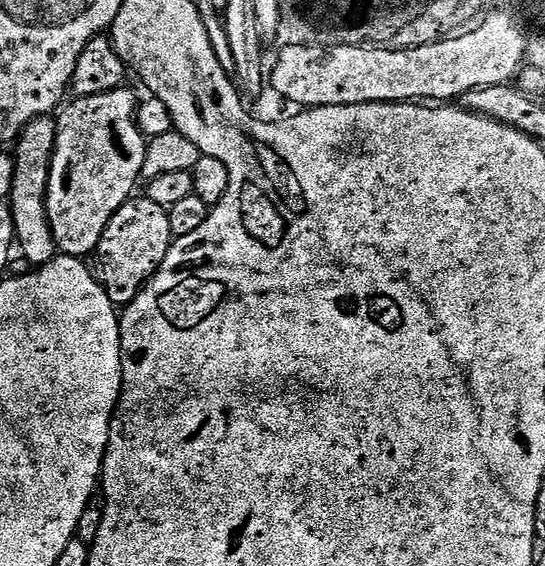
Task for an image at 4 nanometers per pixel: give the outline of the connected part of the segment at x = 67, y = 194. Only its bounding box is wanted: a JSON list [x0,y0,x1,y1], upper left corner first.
[48,87,148,259]

